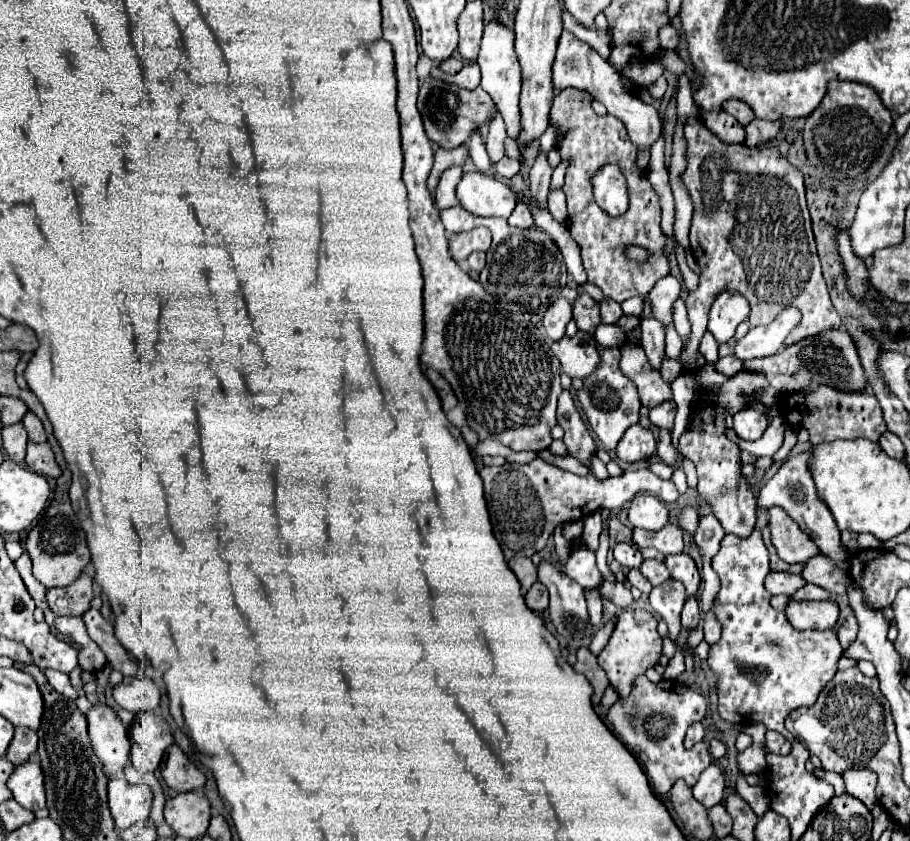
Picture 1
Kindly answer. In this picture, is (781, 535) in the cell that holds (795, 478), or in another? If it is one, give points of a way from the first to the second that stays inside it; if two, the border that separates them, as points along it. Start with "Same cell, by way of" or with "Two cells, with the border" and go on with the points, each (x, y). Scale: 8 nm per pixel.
Two cells, with the border (768, 509), (774, 506), (783, 508), (786, 514), (800, 525), (805, 535), (812, 538), (821, 553)

